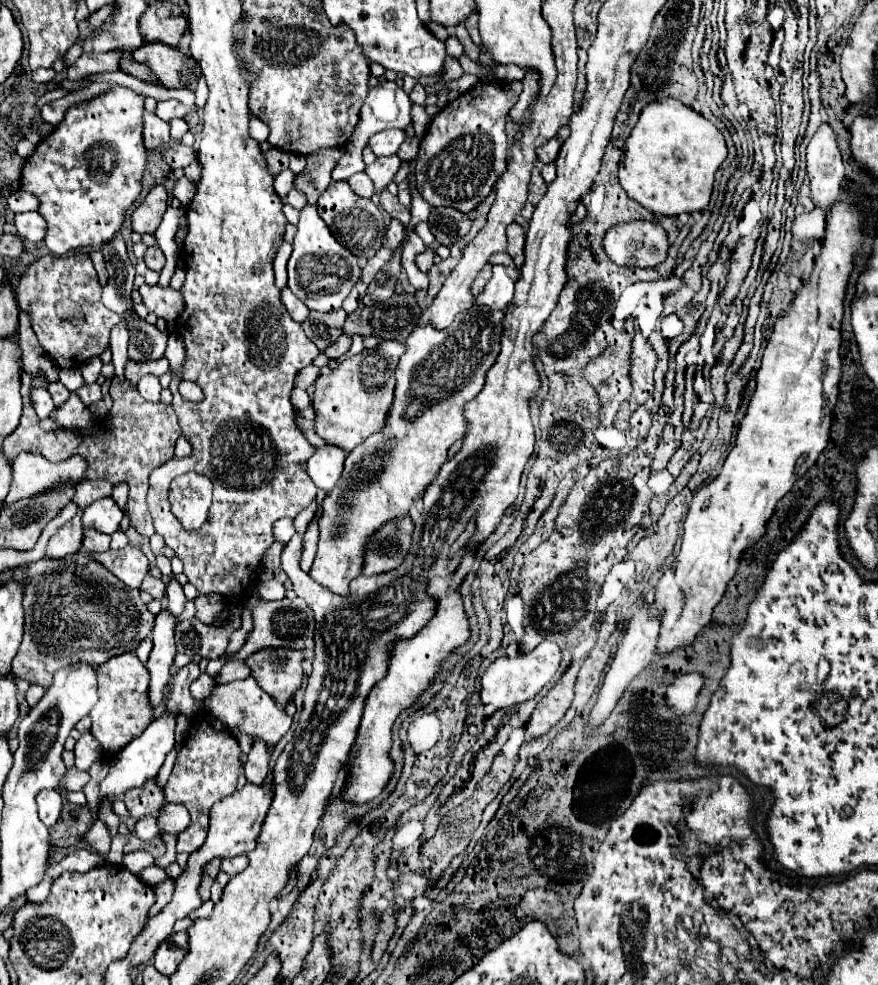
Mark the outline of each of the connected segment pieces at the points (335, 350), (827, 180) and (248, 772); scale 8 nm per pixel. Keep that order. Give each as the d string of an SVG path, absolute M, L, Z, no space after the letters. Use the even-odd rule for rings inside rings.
M343 334L335 344L331 344L331 348L325 348L323 354L325 354L329 360L337 360L339 356L343 356L343 354L349 350L349 346L351 346L351 338Z
M821 124L819 132L807 146L807 178L811 202L827 212L837 202L845 178L845 166L841 162L835 132L827 124Z
M253 738L249 760L245 764L245 776L251 784L257 784L257 786L263 784L267 770L269 770L269 758L271 758L271 748L267 748L263 740Z

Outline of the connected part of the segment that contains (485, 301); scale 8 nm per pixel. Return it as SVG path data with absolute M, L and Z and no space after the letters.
M493 266L493 276L489 278L489 282L481 290L481 294L473 298L473 304L503 310L511 304L513 286L515 286L515 282L507 276L505 266Z

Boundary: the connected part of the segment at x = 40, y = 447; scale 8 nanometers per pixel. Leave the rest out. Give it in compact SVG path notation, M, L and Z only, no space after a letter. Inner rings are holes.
M22 371L20 392L23 399L23 416L15 432L4 439L2 446L9 463L12 463L20 452L30 451L30 448L31 452L45 456L49 462L61 462L79 454L87 462L87 472L85 472L87 480L105 478L111 484L119 484L119 482L129 484L129 498L127 504L123 506L123 512L129 516L131 528L135 528L141 536L151 536L155 530L145 502L149 490L149 474L173 458L175 442L181 436L181 428L173 406L167 406L163 402L147 402L131 382L113 376L109 388L113 398L113 408L107 414L107 418L97 420L91 428L85 430L59 428L55 432L45 432L43 428L39 428L39 418L31 406L29 395L32 380L31 375Z

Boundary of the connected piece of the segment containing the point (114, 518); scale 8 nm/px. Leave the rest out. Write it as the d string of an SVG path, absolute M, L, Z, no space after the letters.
M111 496L97 500L95 504L83 510L83 526L95 528L103 534L113 534L119 528L121 518L123 518L123 512Z

